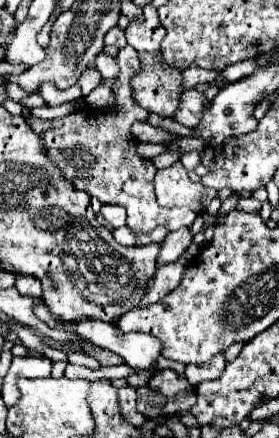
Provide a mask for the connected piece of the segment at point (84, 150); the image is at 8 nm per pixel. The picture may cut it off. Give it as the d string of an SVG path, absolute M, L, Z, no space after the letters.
M131 45L119 49L117 61L121 65L121 73L115 79L111 91L115 101L109 109L77 109L75 113L59 119L37 119L27 117L29 127L45 139L49 149L49 157L53 163L61 167L65 177L77 187L87 191L91 197L97 197L101 203L115 203L127 209L127 225L137 231L151 231L159 225L169 227L169 231L177 231L179 227L191 227L197 213L185 207L165 209L159 205L153 191L153 177L157 167L151 159L143 159L137 153L137 139L131 133L131 125L135 121L147 121L149 111L143 109L133 99L131 79L141 71L141 61L137 51Z

